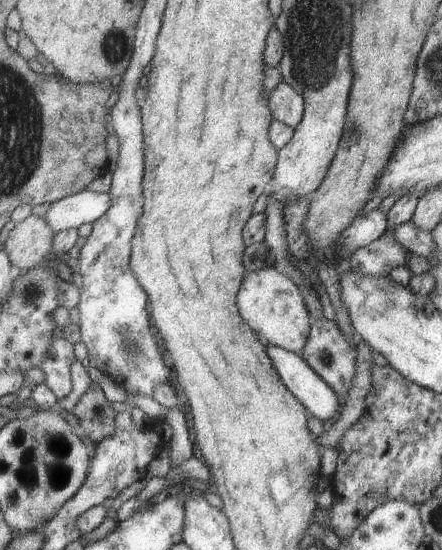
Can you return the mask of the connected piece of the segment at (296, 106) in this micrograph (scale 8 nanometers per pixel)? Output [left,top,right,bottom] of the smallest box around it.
[269,81,305,128]

